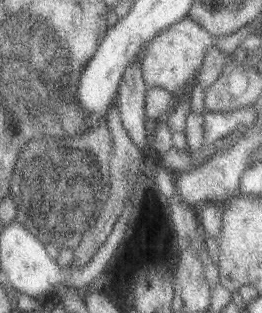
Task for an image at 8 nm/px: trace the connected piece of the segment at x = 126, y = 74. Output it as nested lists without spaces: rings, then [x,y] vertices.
[[[139,57],[129,62],[121,74],[114,105],[120,115],[120,122],[127,137],[140,149],[146,145],[144,117],[144,93],[146,85],[142,80]]]

